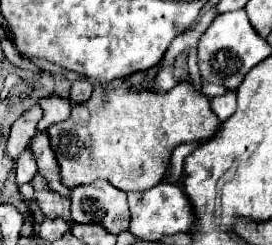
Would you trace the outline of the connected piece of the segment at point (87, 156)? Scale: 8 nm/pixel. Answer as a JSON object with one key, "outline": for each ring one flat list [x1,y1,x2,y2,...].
{"outline":[[113,79,111,83,97,83,93,81,95,89,89,101,71,107,71,117,47,129,51,147,57,155,61,165,61,181,69,189,77,185,89,185,95,179,105,179,121,191,147,191,161,183,169,155,181,143,203,143,219,129,219,119,211,111,211,103,205,95,197,93,191,83,177,83,173,89,157,93,157,91,143,91,133,89,127,81]]}

